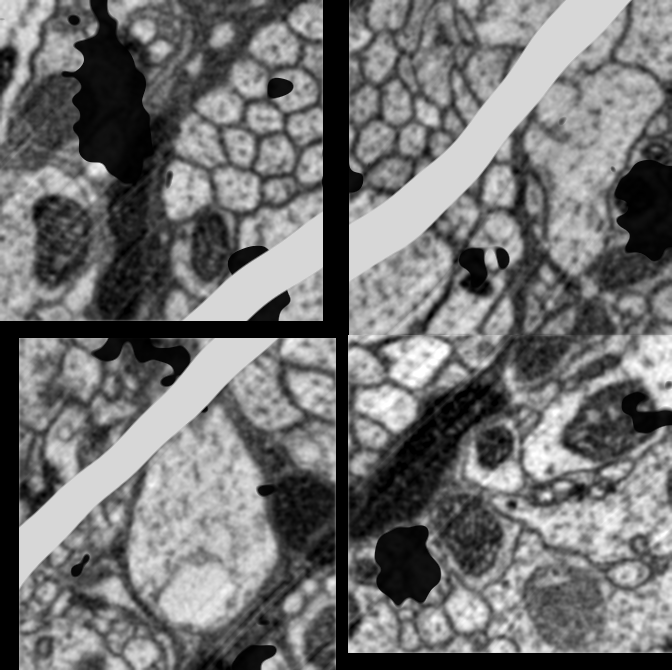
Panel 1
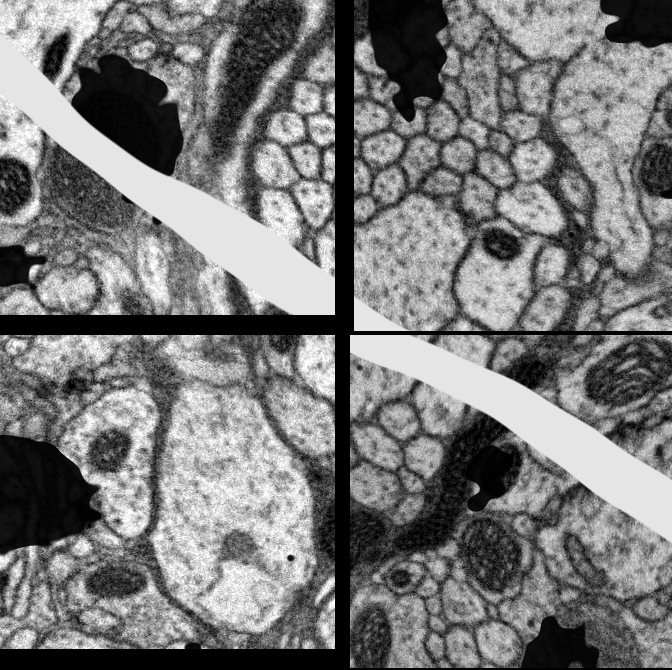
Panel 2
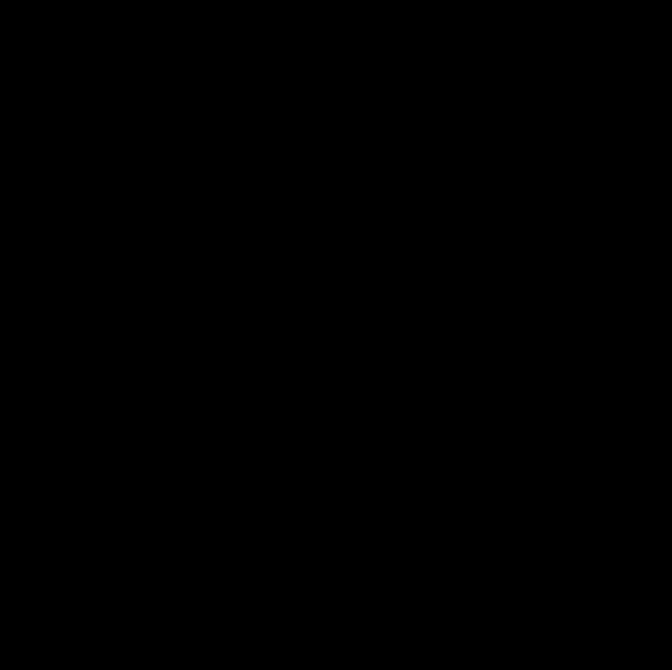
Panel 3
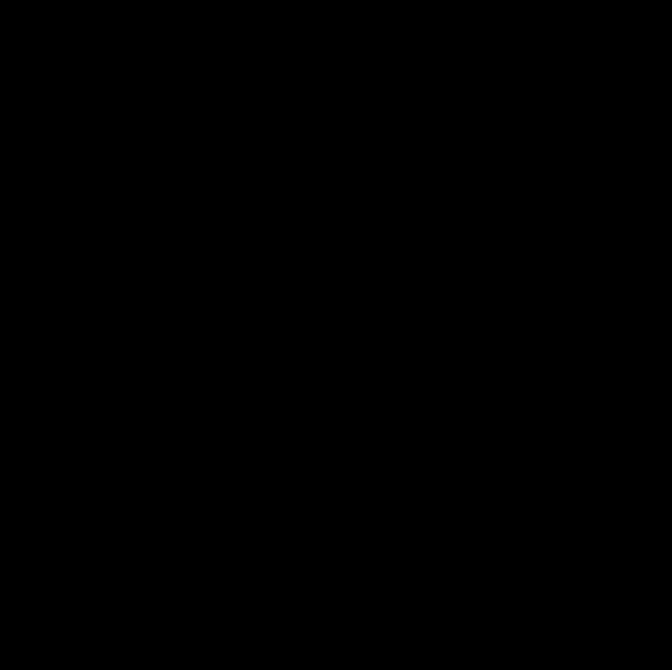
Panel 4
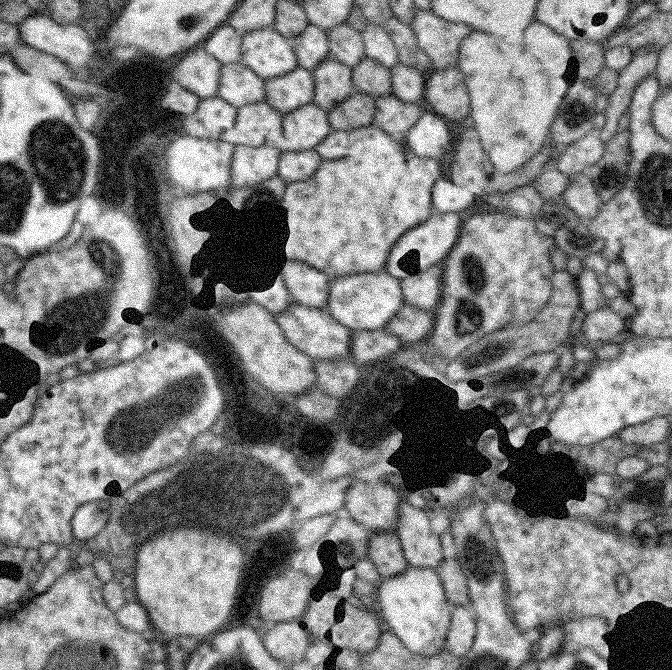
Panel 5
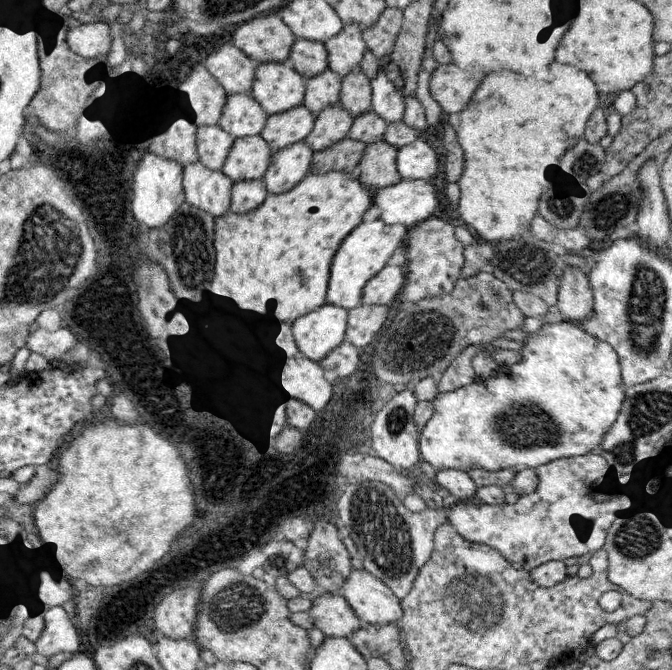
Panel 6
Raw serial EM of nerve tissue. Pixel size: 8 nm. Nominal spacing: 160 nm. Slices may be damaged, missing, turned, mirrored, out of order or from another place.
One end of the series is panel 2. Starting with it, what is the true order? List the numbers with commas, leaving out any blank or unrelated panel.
2, 1, 6, 5

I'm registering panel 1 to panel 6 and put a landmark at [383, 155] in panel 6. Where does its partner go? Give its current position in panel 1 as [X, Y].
[426, 154]

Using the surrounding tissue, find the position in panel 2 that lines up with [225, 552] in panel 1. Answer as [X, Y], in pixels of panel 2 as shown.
[263, 555]

